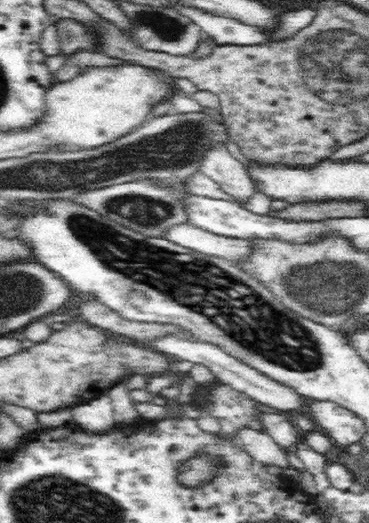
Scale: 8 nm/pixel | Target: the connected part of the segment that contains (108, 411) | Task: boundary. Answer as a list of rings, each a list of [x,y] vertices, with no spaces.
[[[106,394],[102,397],[93,399],[88,404],[82,406],[74,406],[71,408],[72,423],[86,431],[106,431],[111,429],[116,423],[116,416],[114,416],[114,406],[112,405],[112,398]]]

